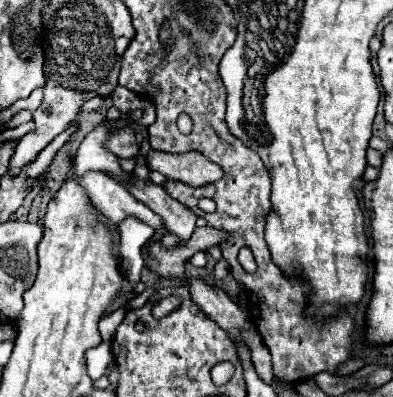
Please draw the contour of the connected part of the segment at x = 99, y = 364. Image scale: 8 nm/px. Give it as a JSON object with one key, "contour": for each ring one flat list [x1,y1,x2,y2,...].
{"contour":[[99,344,97,348,87,350,85,360,87,360,87,372,89,372,91,380,99,380,107,372,109,364,113,362,111,344]]}

